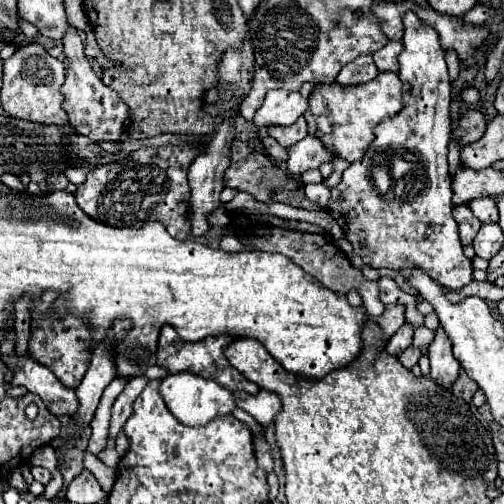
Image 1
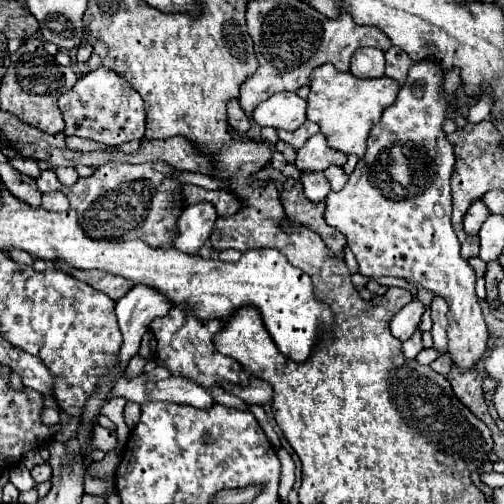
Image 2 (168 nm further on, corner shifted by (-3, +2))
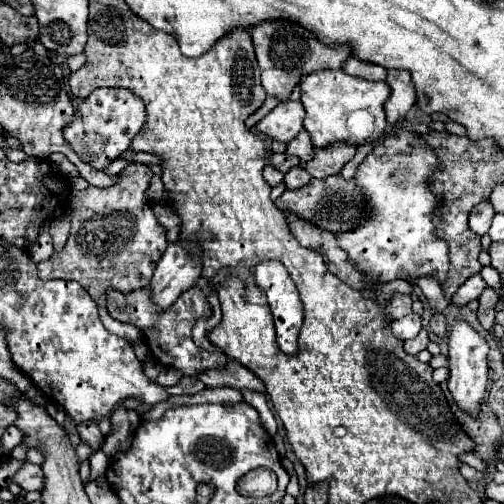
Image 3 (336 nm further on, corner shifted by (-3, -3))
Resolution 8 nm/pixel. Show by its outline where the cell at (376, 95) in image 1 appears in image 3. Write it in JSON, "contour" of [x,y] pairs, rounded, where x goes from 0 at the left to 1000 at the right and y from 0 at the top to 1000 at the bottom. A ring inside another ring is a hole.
{"contour":[[[629,141],[597,153],[597,204],[609,220],[605,256],[621,272],[621,288],[641,296],[661,284],[720,288],[740,284],[764,256],[760,208],[772,196],[772,169],[760,161],[724,161],[669,141]]]}

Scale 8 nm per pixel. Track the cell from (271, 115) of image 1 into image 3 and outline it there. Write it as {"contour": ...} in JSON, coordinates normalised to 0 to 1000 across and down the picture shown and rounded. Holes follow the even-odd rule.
{"contour":[[[569,200],[569,204],[554,204],[506,252],[514,264],[530,272],[569,284],[601,260],[601,232],[605,232],[601,208],[593,200]]]}

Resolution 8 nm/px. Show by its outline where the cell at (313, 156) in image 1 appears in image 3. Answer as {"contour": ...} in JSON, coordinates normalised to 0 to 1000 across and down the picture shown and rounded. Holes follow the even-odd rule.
{"contour":[[[669,284],[645,296],[629,296],[625,312],[617,319],[609,319],[601,327],[601,335],[629,355],[653,351],[653,347],[669,347],[681,327],[688,319],[696,319],[696,312],[704,308],[704,292],[700,288],[685,288],[685,284]]]}

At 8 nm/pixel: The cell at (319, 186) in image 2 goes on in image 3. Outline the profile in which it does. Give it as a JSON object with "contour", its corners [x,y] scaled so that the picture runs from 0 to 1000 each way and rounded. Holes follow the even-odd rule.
{"contour":[[[581,331],[581,335],[565,347],[565,367],[569,367],[569,375],[577,375],[577,379],[589,379],[589,375],[613,367],[613,359],[617,359],[613,343],[601,339],[597,331]]]}

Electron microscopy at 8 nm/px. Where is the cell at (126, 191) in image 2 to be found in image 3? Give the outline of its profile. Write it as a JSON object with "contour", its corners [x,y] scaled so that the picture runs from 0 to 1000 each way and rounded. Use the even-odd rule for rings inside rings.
{"contour":[[[256,323],[232,347],[232,363],[224,363],[220,371],[196,375],[196,371],[177,367],[165,379],[141,379],[133,415],[129,415],[129,427],[141,435],[141,466],[133,474],[133,486],[125,498],[105,502],[93,518],[77,522],[77,550],[81,554],[137,554],[137,558],[153,558],[165,573],[173,573],[181,581],[181,589],[188,593],[188,601],[196,605],[196,629],[200,629],[208,653],[252,673],[260,685],[272,677],[288,677],[288,669],[284,669],[280,653],[216,629],[216,621],[212,621],[212,577],[228,573],[240,581],[256,581],[256,577],[272,577],[272,573],[292,569],[296,550],[304,546],[304,534],[308,534],[319,502],[327,498],[331,462],[327,462],[327,450],[312,438],[308,419],[304,419],[304,403],[292,391],[300,351],[304,351],[304,339],[292,327]]]}

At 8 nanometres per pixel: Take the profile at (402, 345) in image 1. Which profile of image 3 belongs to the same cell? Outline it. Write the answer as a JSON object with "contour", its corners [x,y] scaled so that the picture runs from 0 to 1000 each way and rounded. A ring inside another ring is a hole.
{"contour":[[[812,621],[804,625],[800,633],[788,633],[776,641],[776,653],[780,653],[780,665],[796,677],[808,677],[808,673],[819,673],[827,669],[827,661],[835,657],[835,629],[827,621]]]}

